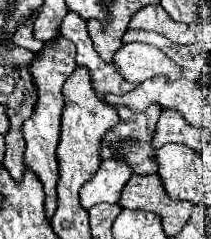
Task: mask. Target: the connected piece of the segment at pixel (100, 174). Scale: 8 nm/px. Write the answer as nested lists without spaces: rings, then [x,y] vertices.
[[[104,159],[96,175],[80,189],[82,207],[90,209],[96,203],[116,203],[122,195],[126,179],[134,175],[130,163],[118,159]]]

